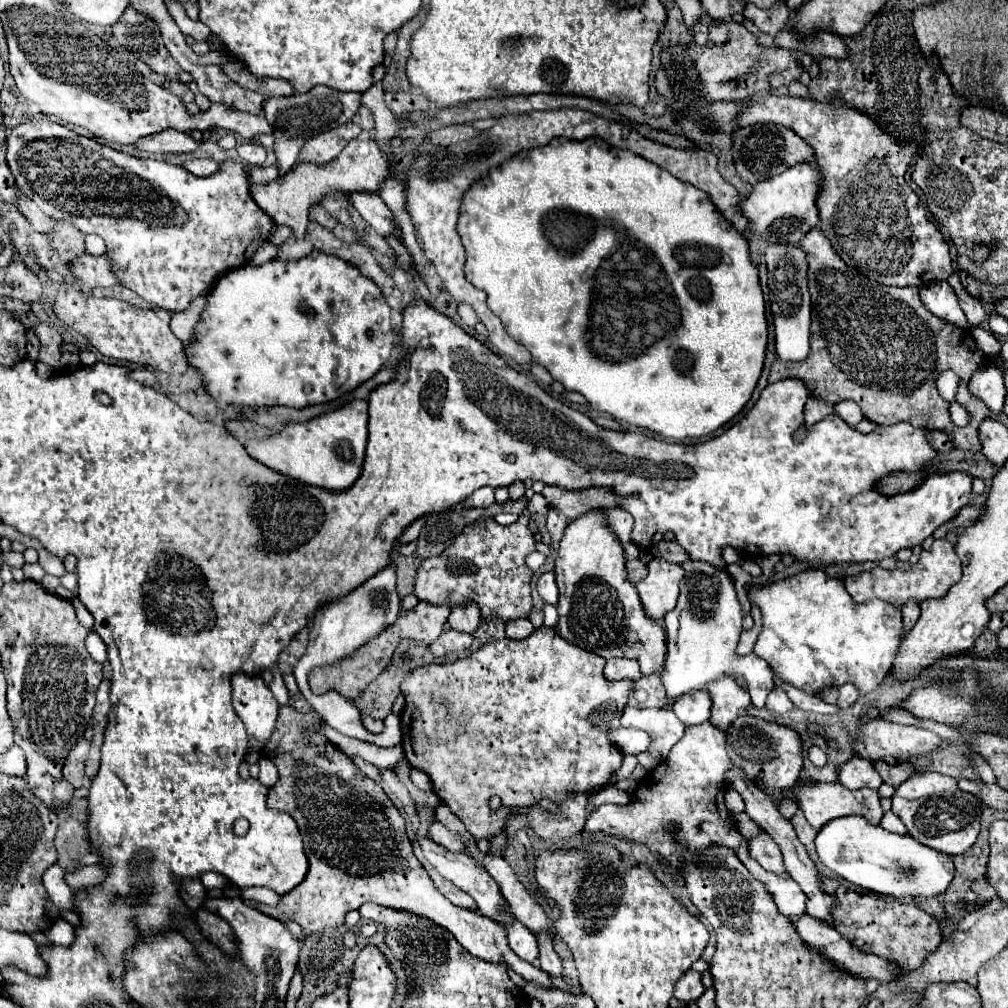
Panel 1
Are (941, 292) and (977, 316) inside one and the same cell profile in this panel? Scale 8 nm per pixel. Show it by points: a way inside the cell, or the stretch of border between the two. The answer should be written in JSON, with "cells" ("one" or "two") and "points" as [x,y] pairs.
{"cells":"two","points":[[947,280],[957,294],[959,305],[970,327]]}

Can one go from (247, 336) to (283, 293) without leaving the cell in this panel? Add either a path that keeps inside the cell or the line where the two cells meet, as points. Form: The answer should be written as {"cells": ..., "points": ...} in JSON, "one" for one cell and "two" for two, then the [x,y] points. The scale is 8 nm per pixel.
{"cells":"one","points":[[264,315]]}

